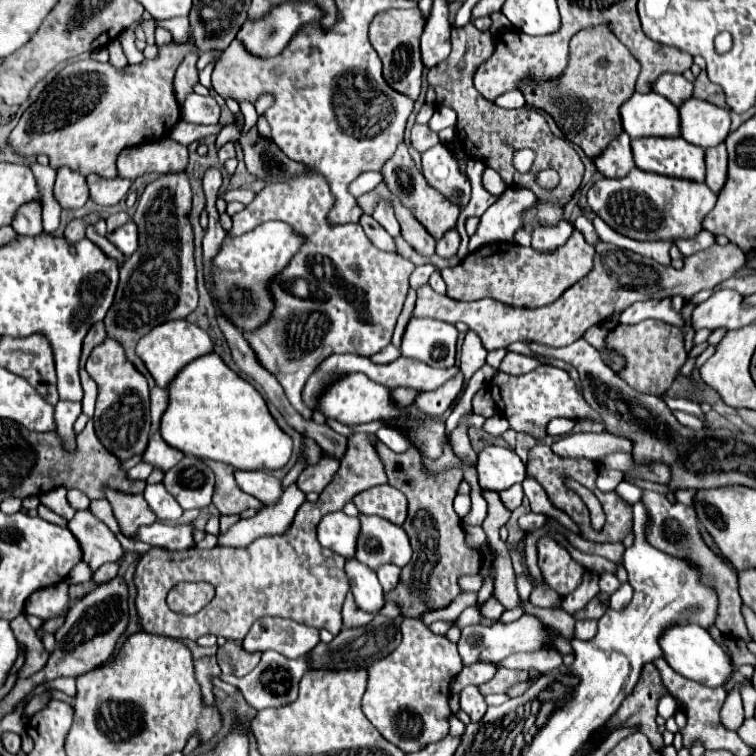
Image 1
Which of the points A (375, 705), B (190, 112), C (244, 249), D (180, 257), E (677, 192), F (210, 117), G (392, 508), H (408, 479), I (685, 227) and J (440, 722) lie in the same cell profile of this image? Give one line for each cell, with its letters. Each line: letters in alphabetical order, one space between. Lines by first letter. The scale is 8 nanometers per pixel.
A J
B F
C
D
E I
G
H

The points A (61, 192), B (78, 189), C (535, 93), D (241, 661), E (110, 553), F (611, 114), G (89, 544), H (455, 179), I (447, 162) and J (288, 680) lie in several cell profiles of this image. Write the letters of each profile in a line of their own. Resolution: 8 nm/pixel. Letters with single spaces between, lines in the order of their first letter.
A B
C F
D
E G
H I
J

